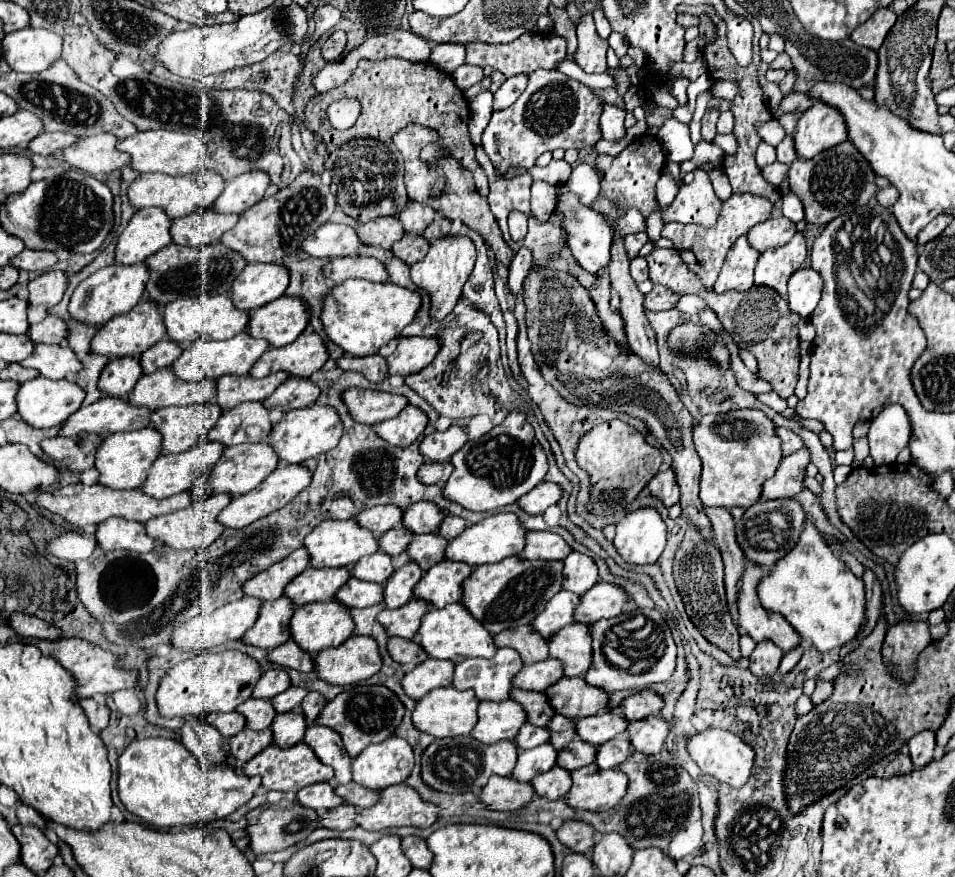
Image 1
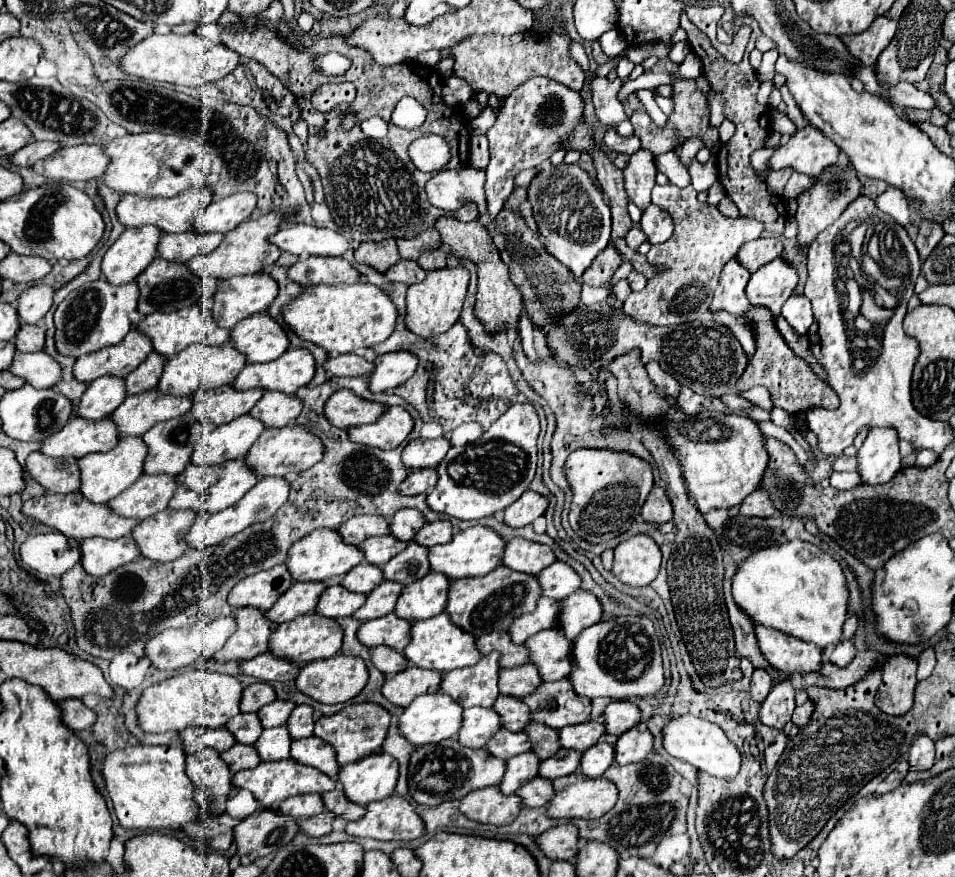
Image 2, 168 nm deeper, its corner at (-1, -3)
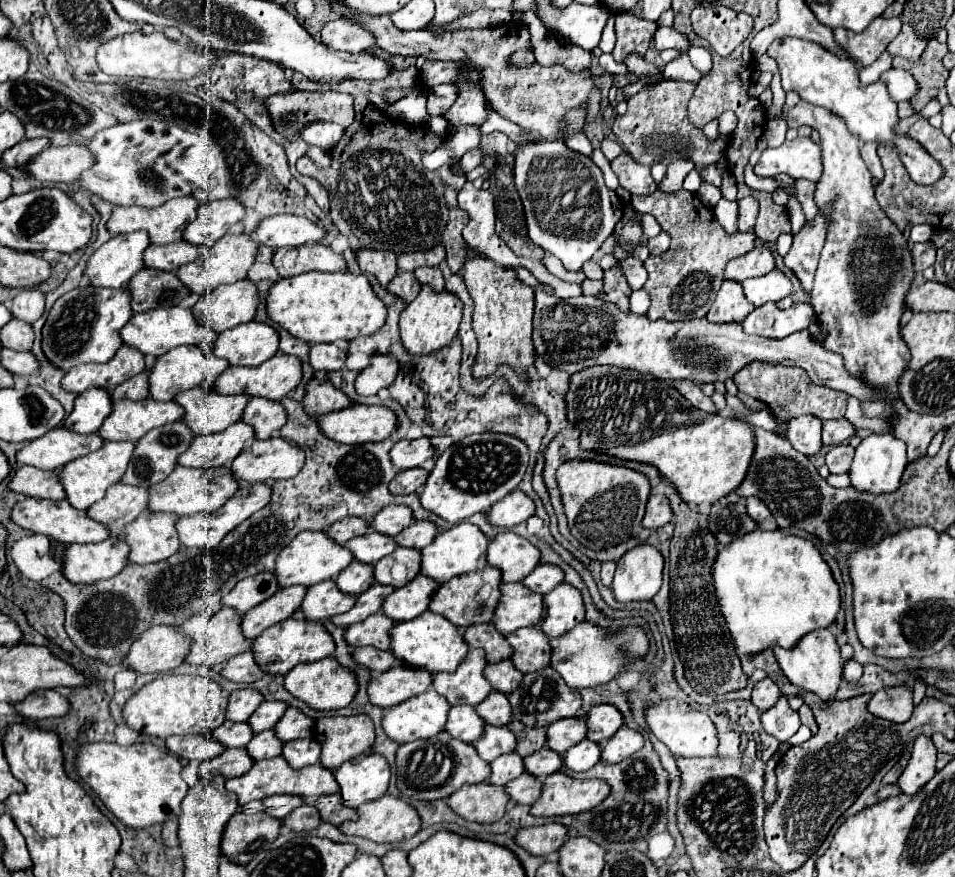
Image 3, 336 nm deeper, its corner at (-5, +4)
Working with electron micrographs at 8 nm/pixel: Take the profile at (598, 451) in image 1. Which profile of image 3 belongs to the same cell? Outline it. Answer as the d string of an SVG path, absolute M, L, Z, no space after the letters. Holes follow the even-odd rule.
M575 459L565 461L557 469L557 483L561 489L569 529L583 547L615 547L641 531L641 519L651 491L647 475L621 465L609 465L591 459Z

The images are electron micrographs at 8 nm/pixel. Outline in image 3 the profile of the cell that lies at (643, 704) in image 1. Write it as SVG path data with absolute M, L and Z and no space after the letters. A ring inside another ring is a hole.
M595 705L589 711L587 719L587 739L605 743L605 739L611 739L611 735L623 725L623 713L615 705Z

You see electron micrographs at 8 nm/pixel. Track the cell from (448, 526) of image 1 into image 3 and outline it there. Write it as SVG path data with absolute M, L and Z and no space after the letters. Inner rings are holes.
M415 521L407 529L403 529L399 535L395 535L395 539L401 547L423 549L435 539L437 533L439 533L439 527L433 521Z

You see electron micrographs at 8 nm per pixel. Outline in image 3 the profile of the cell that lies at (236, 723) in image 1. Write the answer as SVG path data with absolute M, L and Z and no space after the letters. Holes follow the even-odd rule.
M173 735L167 737L167 749L179 757L185 759L213 759L215 755L221 755L225 747L221 743L213 743L207 735Z

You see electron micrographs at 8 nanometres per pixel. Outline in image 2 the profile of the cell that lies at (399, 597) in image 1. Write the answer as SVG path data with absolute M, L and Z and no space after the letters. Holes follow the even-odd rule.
M381 582L373 592L367 594L367 602L353 614L353 618L359 622L367 622L391 614L401 590L403 584L399 582Z

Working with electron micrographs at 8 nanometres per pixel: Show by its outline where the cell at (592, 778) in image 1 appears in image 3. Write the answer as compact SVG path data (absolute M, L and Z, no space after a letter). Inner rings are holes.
M553 773L543 783L541 797L531 813L543 817L581 813L597 807L609 797L609 785L603 779L573 779L567 773Z

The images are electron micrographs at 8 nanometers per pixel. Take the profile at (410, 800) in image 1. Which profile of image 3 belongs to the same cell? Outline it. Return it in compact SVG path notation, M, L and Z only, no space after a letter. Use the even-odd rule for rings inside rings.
M383 795L377 801L357 807L359 819L341 823L345 835L361 835L375 843L393 843L411 839L421 829L421 817L417 811L395 795Z

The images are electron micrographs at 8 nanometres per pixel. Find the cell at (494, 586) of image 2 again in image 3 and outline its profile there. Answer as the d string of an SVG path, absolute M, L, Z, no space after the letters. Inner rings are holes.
M485 567L483 571L457 575L445 585L439 587L439 591L433 595L433 603L429 609L433 613L439 613L447 617L455 627L469 627L475 623L489 623L493 619L493 611L497 609L497 603L501 599L501 571L497 567Z

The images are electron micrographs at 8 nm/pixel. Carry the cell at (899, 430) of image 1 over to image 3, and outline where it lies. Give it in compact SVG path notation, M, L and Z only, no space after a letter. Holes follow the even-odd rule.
M871 433L855 449L855 459L849 469L851 485L859 491L871 491L871 493L895 491L899 487L905 465L907 465L905 443L901 439L897 439L893 433Z

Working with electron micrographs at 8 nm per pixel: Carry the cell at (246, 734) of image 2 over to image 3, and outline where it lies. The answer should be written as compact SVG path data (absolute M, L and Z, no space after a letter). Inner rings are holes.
M225 721L221 727L211 731L209 735L215 735L215 739L219 743L223 743L225 747L245 747L249 743L249 739L253 739L253 729L249 727L249 723Z

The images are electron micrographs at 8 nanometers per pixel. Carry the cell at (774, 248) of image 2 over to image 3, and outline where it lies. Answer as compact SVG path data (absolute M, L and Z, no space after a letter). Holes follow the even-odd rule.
M765 245L755 247L753 251L739 255L737 259L731 259L725 269L725 279L745 281L749 277L759 277L775 269L775 257L773 251Z

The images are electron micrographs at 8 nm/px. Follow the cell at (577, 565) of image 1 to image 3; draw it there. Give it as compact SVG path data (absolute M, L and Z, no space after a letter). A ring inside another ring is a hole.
M541 563L535 567L533 573L529 573L525 577L525 585L535 591L535 587L549 587L549 591L553 591L551 587L557 587L561 581L565 581L565 571L557 565L549 565L549 563Z

